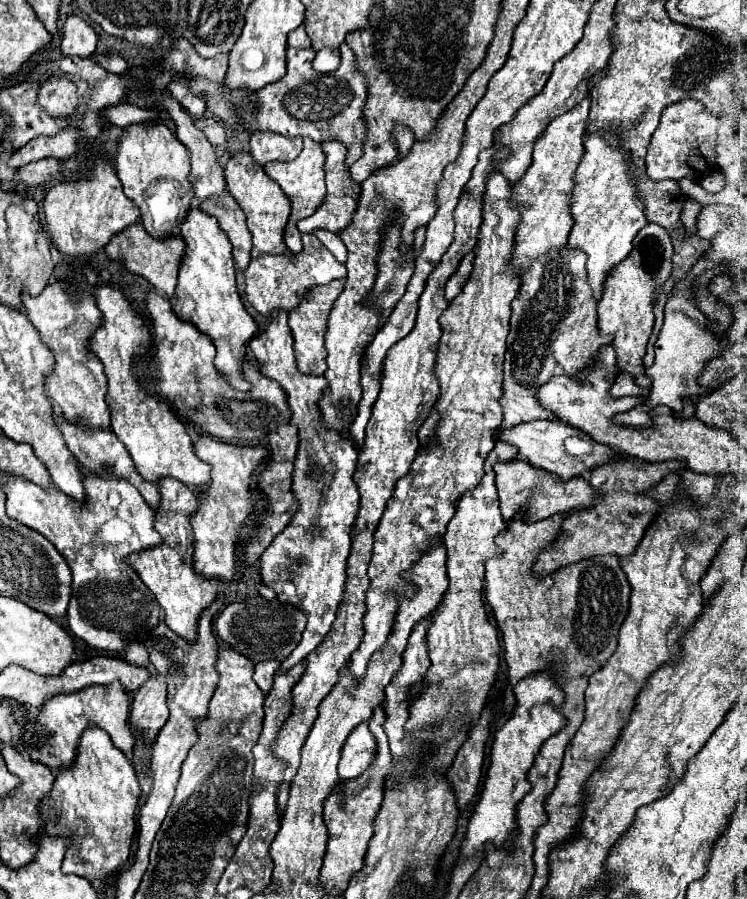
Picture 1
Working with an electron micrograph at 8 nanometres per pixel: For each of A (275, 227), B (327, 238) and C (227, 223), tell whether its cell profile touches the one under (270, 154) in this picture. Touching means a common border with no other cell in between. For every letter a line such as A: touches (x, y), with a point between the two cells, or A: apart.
A: touches (255, 160)
B: apart
C: apart

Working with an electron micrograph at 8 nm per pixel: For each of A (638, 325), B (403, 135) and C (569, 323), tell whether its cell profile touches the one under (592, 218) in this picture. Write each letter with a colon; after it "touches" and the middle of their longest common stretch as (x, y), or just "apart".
A: touches (621, 261)
B: apart
C: touches (585, 270)

